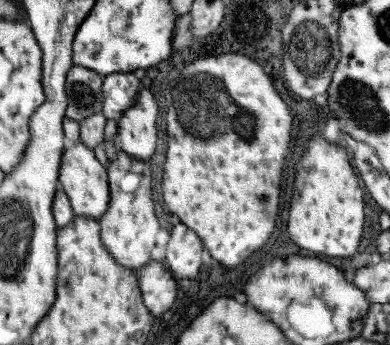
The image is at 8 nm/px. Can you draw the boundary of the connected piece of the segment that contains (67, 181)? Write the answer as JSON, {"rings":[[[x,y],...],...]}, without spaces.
{"rings":[[[80,140],[62,150],[58,172],[59,187],[66,193],[71,210],[75,215],[98,218],[105,212],[109,193],[106,168],[95,159],[93,151]]]}

